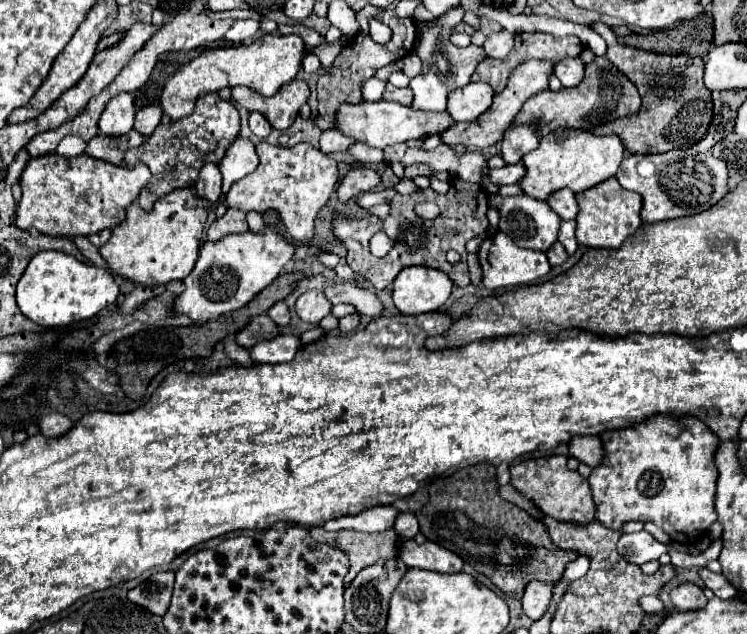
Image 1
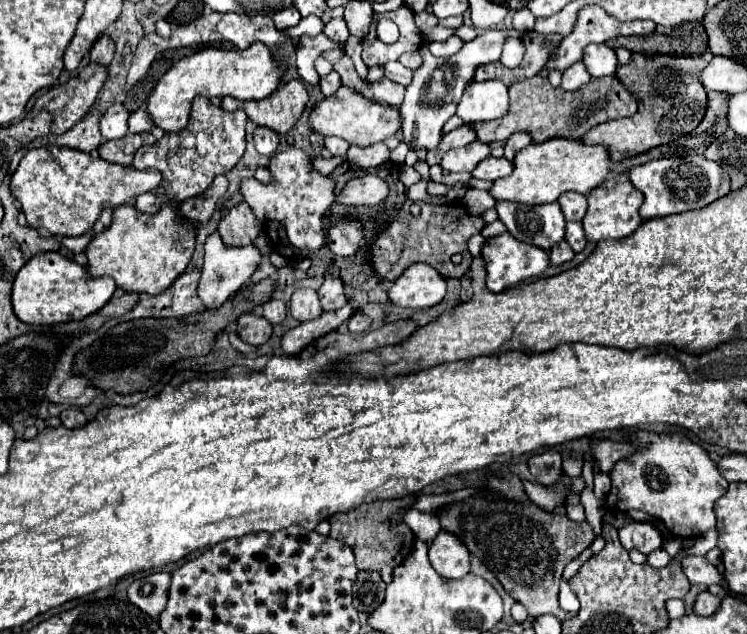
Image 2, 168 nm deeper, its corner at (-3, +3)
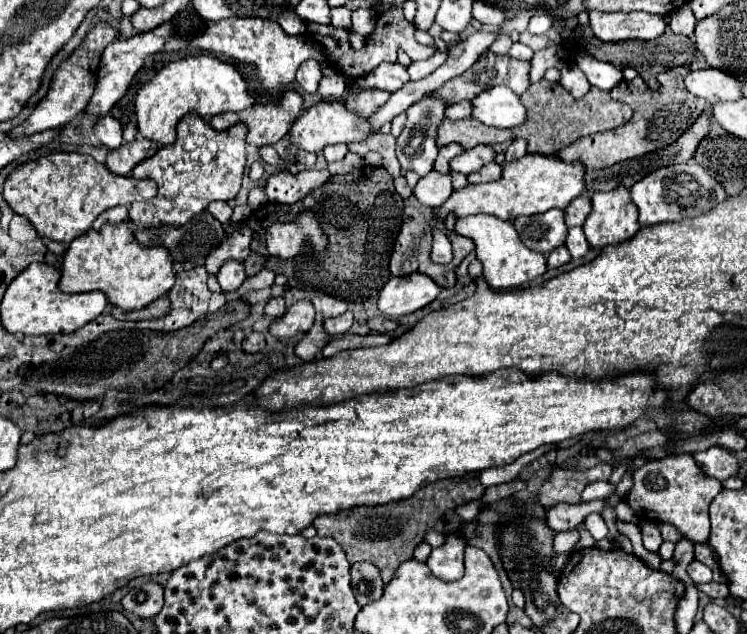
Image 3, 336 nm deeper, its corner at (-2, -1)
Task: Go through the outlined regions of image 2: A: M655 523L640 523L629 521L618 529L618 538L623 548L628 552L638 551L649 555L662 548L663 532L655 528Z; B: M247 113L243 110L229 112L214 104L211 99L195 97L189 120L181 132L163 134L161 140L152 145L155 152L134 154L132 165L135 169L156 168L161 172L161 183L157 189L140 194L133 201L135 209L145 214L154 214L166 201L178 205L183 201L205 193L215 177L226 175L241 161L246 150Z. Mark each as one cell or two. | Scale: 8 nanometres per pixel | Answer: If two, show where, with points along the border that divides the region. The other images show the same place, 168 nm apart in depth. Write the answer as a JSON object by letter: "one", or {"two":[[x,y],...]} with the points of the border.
{"A":"one","B":"one"}

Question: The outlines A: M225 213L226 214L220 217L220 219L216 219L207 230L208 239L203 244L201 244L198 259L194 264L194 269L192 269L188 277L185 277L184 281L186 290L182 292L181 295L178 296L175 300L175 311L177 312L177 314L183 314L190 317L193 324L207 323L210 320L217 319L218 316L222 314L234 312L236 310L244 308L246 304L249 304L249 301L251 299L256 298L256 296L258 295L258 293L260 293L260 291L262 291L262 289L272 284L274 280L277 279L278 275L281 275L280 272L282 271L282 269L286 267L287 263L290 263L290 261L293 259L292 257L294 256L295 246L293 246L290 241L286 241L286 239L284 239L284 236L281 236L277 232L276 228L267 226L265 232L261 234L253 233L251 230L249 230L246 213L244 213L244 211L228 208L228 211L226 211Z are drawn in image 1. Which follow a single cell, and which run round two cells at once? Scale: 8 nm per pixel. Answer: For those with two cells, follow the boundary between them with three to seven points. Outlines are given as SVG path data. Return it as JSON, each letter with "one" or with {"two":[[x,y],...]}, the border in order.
{"A":{"two":[[248,231],[233,233],[215,241],[207,241]]}}

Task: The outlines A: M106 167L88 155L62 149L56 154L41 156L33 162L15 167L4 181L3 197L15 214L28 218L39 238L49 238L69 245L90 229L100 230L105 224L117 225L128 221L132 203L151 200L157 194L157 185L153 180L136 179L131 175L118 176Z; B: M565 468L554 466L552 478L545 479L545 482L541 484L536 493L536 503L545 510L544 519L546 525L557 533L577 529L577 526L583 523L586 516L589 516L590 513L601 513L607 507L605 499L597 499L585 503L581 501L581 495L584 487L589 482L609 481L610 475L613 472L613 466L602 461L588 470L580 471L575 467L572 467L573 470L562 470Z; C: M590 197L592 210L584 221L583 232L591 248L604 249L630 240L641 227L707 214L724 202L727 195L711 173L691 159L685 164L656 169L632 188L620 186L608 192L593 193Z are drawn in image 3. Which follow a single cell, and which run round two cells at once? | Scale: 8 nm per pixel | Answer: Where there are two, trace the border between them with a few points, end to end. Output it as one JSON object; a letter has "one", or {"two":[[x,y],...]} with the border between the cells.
{"A":{"two":[[128,207],[118,204],[105,209],[93,221],[93,228]]},"B":{"two":[[581,501],[571,504],[560,502],[545,510]]},"C":{"two":[[629,189],[631,201],[637,207],[637,222],[640,227]]}}

